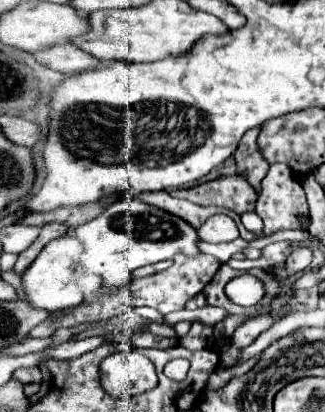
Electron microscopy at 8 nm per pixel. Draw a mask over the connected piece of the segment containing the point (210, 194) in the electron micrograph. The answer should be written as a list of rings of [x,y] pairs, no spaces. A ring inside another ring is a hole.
[[[238,173],[224,175],[190,189],[176,189],[176,191],[170,191],[170,195],[192,201],[196,205],[220,203],[222,207],[236,211],[238,215],[254,211],[254,203],[258,197],[256,189],[246,181],[246,177]]]

